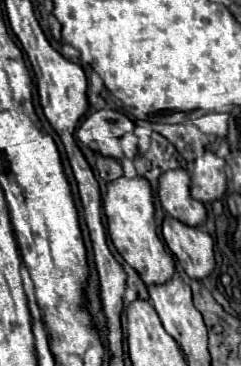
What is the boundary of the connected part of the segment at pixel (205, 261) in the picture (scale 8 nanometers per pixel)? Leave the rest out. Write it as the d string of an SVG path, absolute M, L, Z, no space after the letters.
M165 216L163 238L189 278L205 278L213 270L213 238L207 232Z

